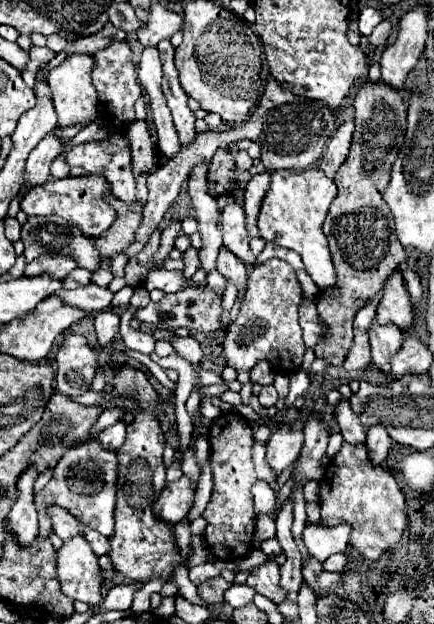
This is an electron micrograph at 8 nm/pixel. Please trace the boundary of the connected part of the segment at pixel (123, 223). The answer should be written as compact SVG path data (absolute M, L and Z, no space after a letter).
M113 194L105 196L107 204L111 202L117 218L111 224L111 228L103 234L93 238L95 248L101 252L101 266L93 272L91 282L95 282L101 288L107 288L109 282L113 280L111 274L111 256L125 252L127 246L131 246L131 240L135 240L135 232L139 230L139 224L143 220L143 208L137 204L123 204L123 200L115 198Z

